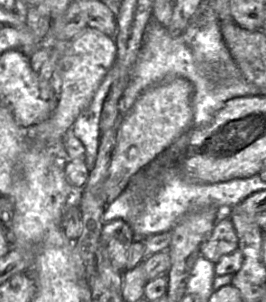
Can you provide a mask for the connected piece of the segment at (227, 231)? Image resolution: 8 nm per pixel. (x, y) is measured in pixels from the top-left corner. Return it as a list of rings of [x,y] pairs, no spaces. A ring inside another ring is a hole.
[[[223,218],[211,231],[211,236],[200,245],[200,254],[215,264],[222,257],[236,252],[239,248],[237,233],[229,218]]]

